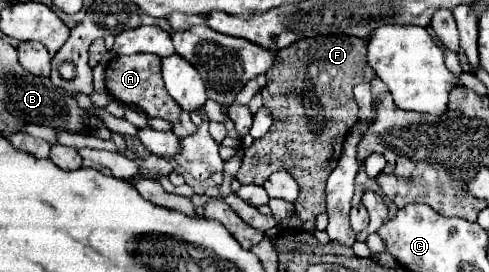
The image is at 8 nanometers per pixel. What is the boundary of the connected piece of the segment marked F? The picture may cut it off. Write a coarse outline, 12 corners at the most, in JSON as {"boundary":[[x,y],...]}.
{"boundary":[[300,39],[262,89],[274,121],[240,185],[288,171],[296,215],[326,213],[358,105],[364,39]]}

